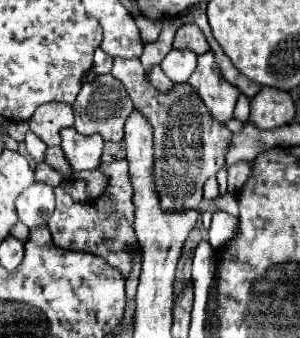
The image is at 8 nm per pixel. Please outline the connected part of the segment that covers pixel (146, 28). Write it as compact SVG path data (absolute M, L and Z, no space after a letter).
M136 16L136 24L140 28L140 34L142 34L144 42L154 42L156 36L160 34L160 22L152 22L152 20L144 18L144 16L142 18Z

